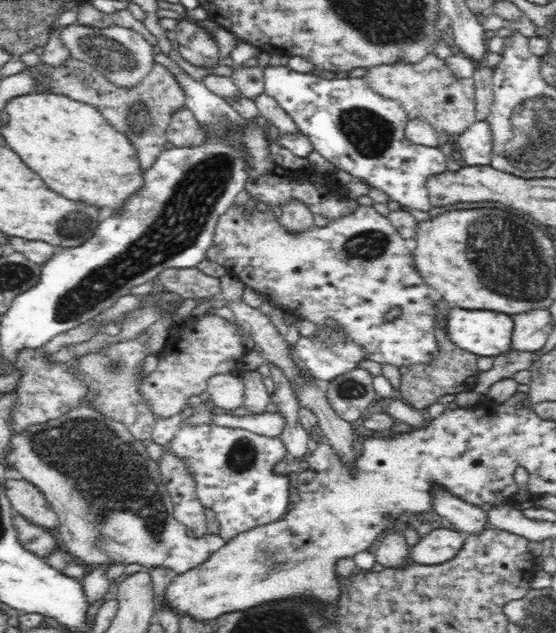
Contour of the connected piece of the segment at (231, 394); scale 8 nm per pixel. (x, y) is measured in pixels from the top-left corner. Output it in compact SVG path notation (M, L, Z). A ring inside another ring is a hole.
M240 372L211 376L207 380L206 391L210 398L223 410L233 410L244 405L243 375Z

